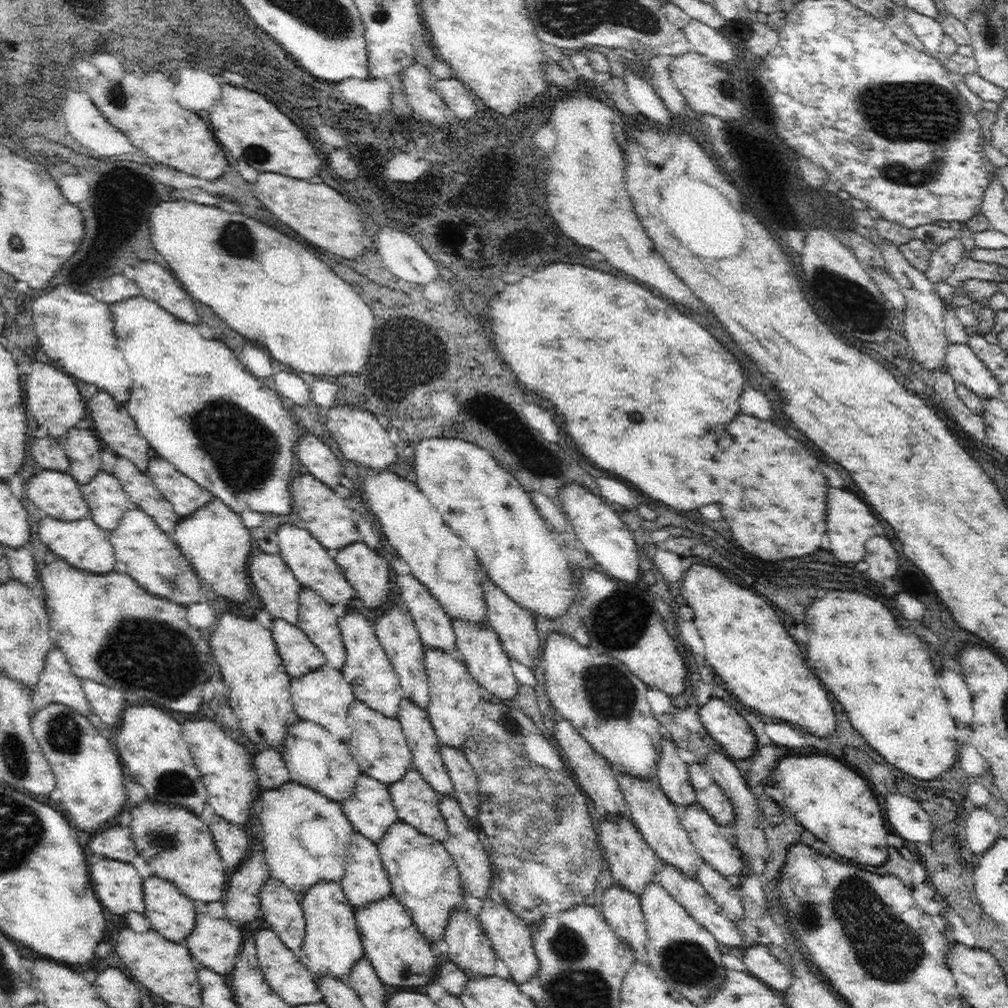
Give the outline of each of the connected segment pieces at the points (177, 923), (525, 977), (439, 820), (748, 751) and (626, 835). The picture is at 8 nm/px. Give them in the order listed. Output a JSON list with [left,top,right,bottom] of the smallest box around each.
[[143,876,196,943],[477,900,539,986],[388,769,449,843],[699,699,758,760],[600,818,658,896]]

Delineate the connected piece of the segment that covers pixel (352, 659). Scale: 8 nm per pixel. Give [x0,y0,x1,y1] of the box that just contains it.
[338,612,404,720]

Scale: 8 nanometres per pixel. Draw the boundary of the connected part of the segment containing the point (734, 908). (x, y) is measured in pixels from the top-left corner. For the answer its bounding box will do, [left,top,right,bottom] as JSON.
[698,863,746,924]

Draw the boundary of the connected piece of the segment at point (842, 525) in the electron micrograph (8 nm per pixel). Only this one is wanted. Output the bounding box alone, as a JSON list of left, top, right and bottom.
[826,490,876,560]

